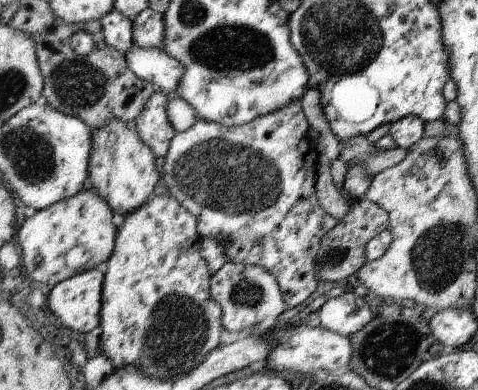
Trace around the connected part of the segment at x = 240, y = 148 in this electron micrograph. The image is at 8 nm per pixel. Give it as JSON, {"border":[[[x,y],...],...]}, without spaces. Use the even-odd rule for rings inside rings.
{"border":[[[292,99],[287,106],[280,107],[278,111],[272,111],[268,115],[254,118],[250,123],[243,125],[228,126],[216,121],[209,121],[200,118],[190,130],[179,132],[174,138],[169,155],[164,165],[164,180],[167,184],[169,194],[174,195],[192,214],[198,214],[199,231],[205,239],[220,239],[228,243],[227,255],[230,261],[244,263],[245,265],[258,265],[265,268],[269,273],[276,276],[279,287],[283,291],[283,299],[287,303],[287,308],[294,308],[302,304],[316,288],[318,288],[319,266],[318,254],[322,249],[323,236],[335,225],[336,220],[331,219],[329,214],[322,209],[320,201],[316,198],[316,154],[312,152],[310,140],[306,136],[308,132],[307,116],[304,116],[303,105],[300,99]]]}

